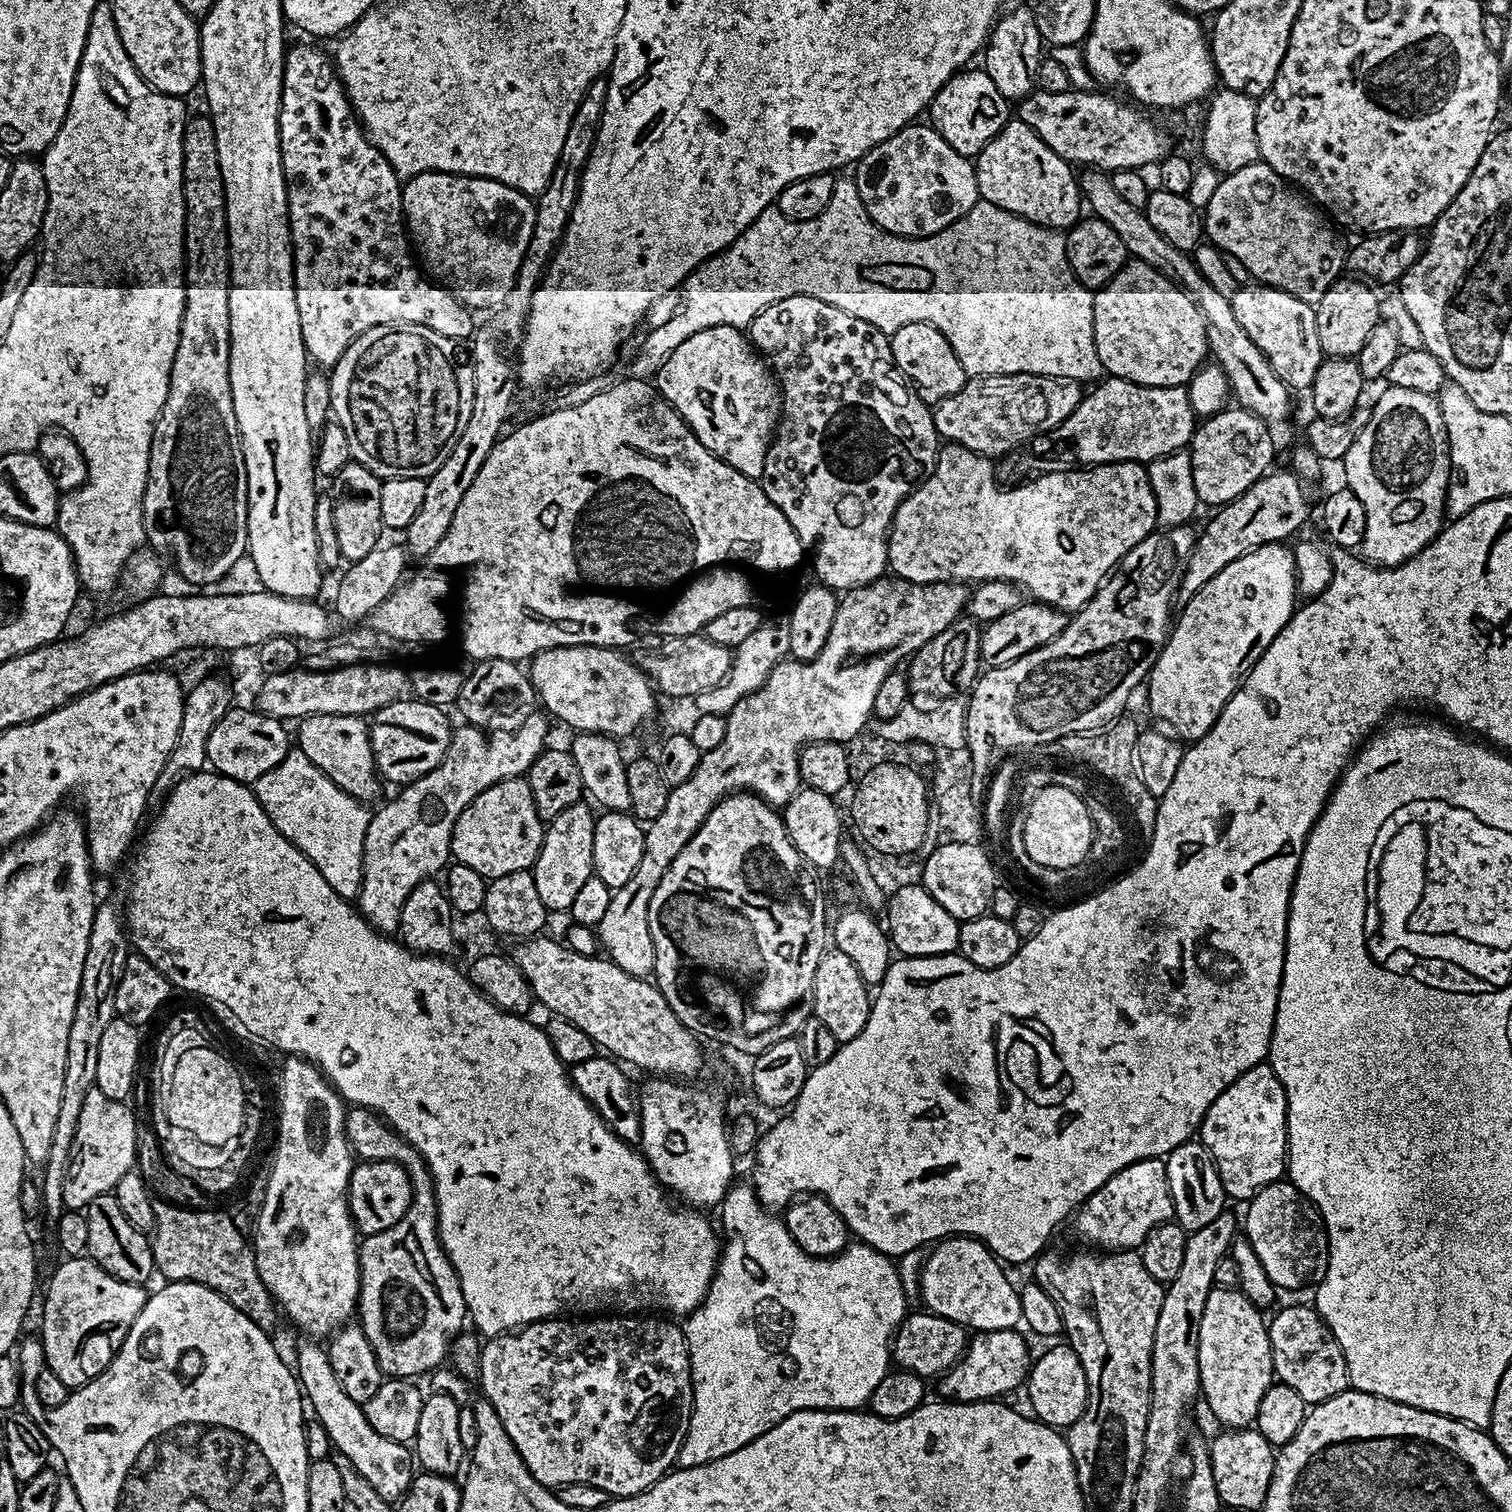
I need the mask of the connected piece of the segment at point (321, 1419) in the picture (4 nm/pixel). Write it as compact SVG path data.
M308 1342L296 1352L296 1364L294 1360L294 1371L299 1379L303 1395L310 1405L310 1412L316 1415L318 1423L324 1427L324 1432L328 1435L330 1443L336 1447L335 1451L339 1455L350 1458L354 1470L378 1490L378 1494L384 1500L396 1502L403 1497L414 1479L412 1464L414 1468L414 1456L409 1445L399 1444L390 1438L382 1438L370 1422L366 1422L366 1414L363 1407L354 1402L354 1398L349 1398L342 1390L338 1378L334 1374L334 1366L328 1360L327 1351L320 1348L319 1343Z

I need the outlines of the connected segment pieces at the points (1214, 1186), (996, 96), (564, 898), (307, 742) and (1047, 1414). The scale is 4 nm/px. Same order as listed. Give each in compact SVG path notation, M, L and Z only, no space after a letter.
M1204 1143L1179 1144L1176 1149L1168 1153L1164 1169L1168 1175L1168 1185L1172 1195L1174 1220L1184 1227L1185 1232L1191 1234L1202 1230L1202 1226L1207 1226L1213 1218L1218 1218L1220 1212L1225 1211L1224 1187L1216 1164L1212 1161L1212 1155Z
M972 70L957 72L948 79L946 86L942 86L942 90L938 90L930 105L930 113L932 112L930 124L943 140L950 142L950 146L958 150L958 154L975 158L1008 123L1010 104L1000 93L998 86L990 82L990 78L984 71L968 71Z
M581 802L562 810L558 818L547 821L544 830L544 841L540 853L530 871L534 886L538 886L538 898L542 898L544 907L549 913L556 914L571 909L578 890L594 875L592 855L594 854L594 812Z
M318 714L305 716L299 721L300 733L295 733L295 743L346 794L361 802L369 802L376 796L381 781L378 779L370 728L361 717L339 716L338 714Z
M1061 1342L1053 1348L1048 1348L1040 1357L1033 1359L1030 1364L1030 1371L1026 1381L1028 1388L1028 1400L1032 1403L1031 1415L1041 1424L1048 1424L1057 1430L1067 1430L1072 1423L1084 1412L1084 1407L1088 1401L1088 1383L1086 1382L1086 1370L1082 1370L1082 1362L1071 1344Z

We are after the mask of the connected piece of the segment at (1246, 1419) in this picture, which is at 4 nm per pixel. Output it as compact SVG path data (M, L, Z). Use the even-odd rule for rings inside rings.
M1213 1287L1206 1298L1206 1310L1202 1310L1202 1326L1198 1326L1198 1370L1200 1371L1200 1391L1202 1400L1208 1403L1212 1416L1225 1429L1239 1430L1256 1423L1258 1406L1262 1394L1274 1383L1272 1371L1272 1340L1268 1337L1268 1328L1264 1325L1264 1316L1257 1305L1246 1299L1243 1292L1232 1288Z

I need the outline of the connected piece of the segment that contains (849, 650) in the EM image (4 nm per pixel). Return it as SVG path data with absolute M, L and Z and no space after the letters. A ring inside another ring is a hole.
M881 578L861 588L847 589L839 597L834 626L830 626L830 635L826 638L826 646L818 650L813 660L793 660L785 658L770 670L769 677L762 686L750 694L746 694L726 715L726 738L714 750L701 755L698 766L694 766L694 774L686 778L666 798L666 807L662 814L647 825L644 833L644 849L642 862L638 862L638 870L621 888L615 889L610 898L610 906L606 906L606 914L602 914L594 931L599 947L606 951L607 959L613 960L626 974L648 978L656 971L656 951L654 938L650 938L648 911L650 898L654 898L654 890L658 890L658 882L662 882L662 874L682 854L682 846L694 838L702 822L714 810L714 806L726 796L741 790L761 796L773 806L789 804L802 787L800 779L800 751L806 744L817 744L823 740L832 740L836 744L847 745L849 740L859 737L869 727L873 719L874 698L878 688L886 676L897 667L899 660L907 661L930 638L942 634L955 620L961 619L967 609L970 588L967 583L938 582L937 584L915 584L899 578Z

